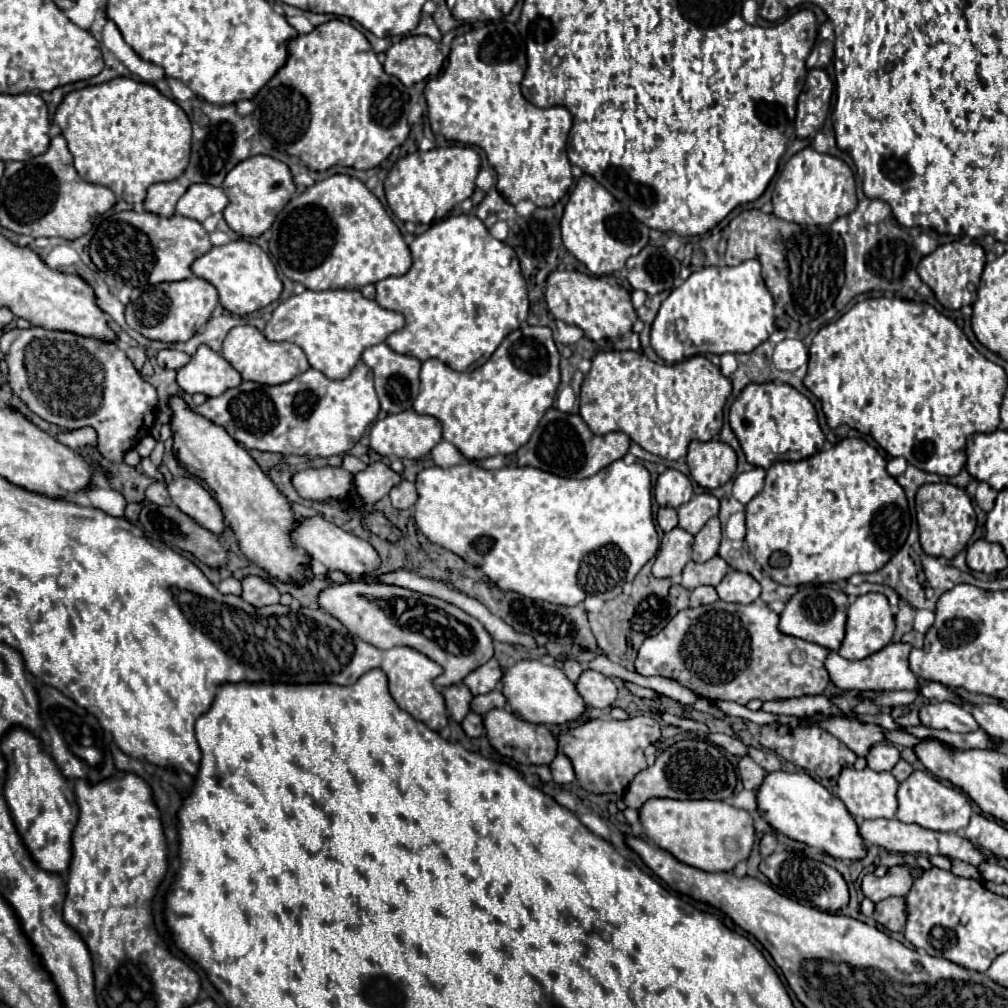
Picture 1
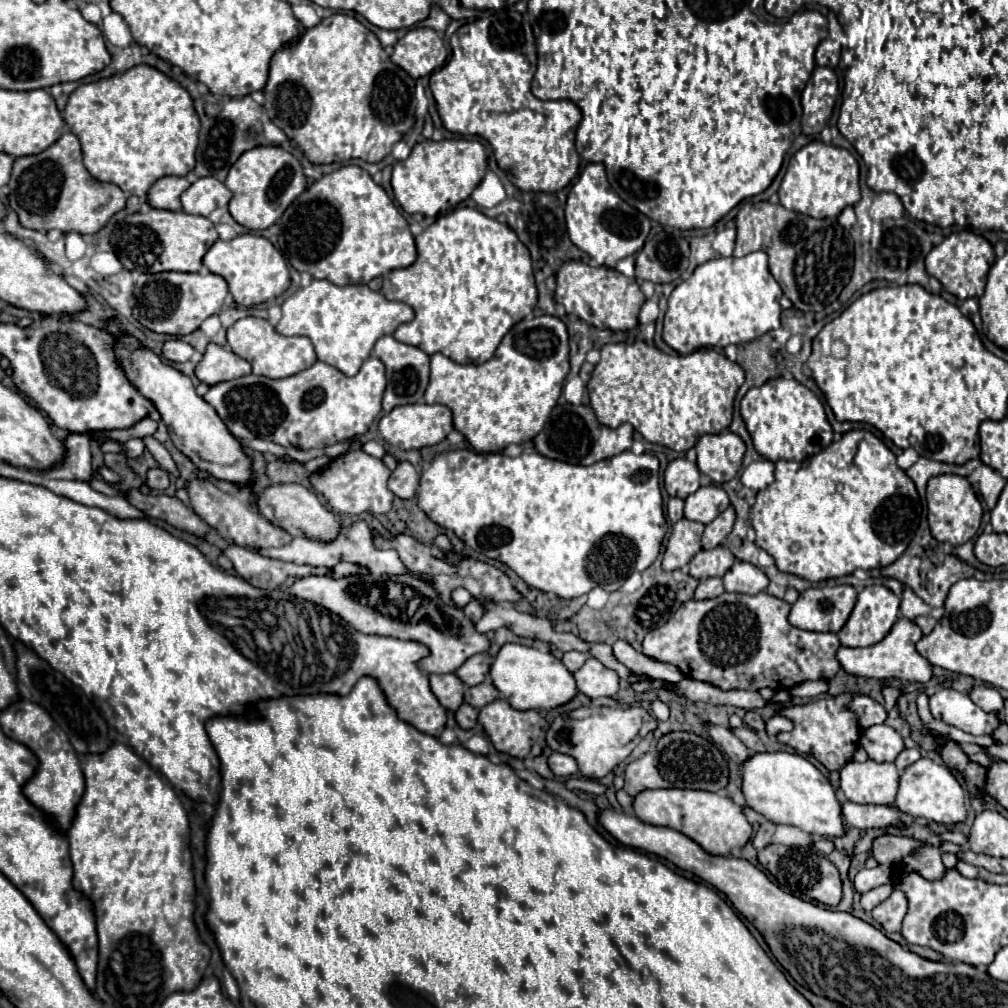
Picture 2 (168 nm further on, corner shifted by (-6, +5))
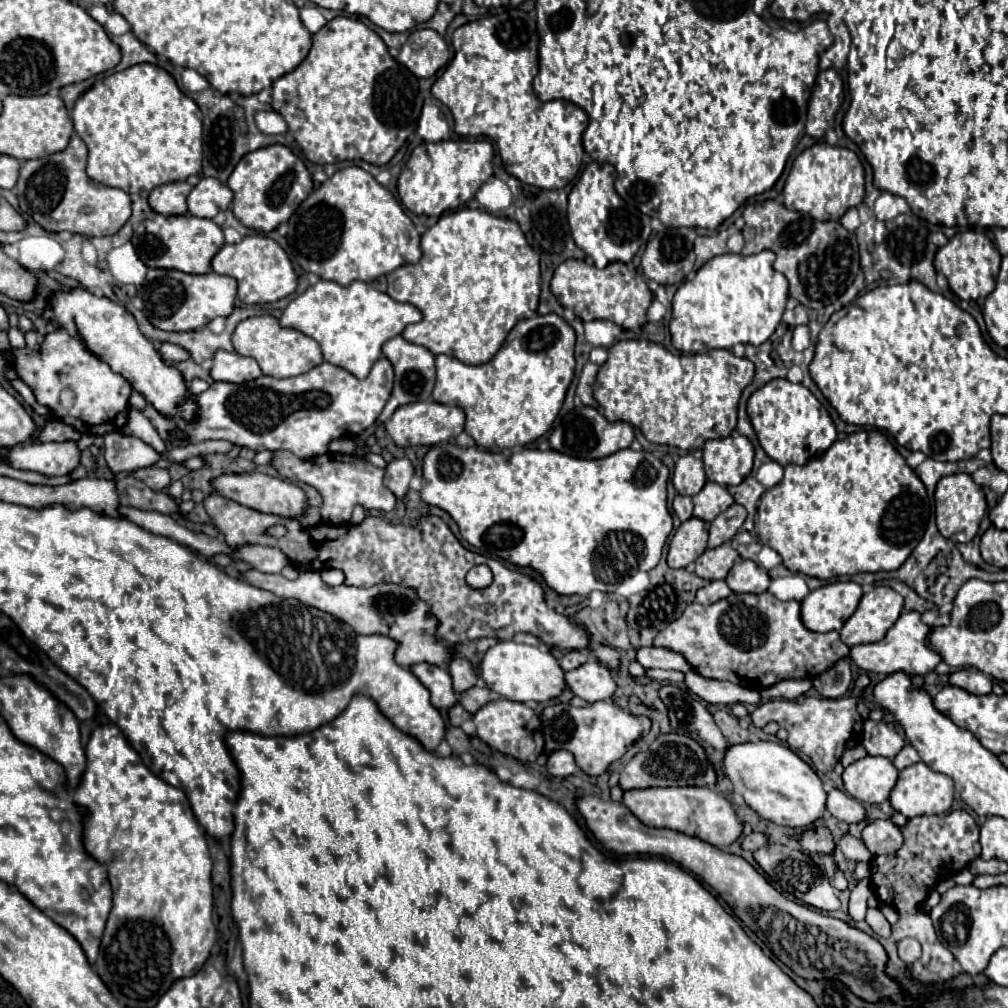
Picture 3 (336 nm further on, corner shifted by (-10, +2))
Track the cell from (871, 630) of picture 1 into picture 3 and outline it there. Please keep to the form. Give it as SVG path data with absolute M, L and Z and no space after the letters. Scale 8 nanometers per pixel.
M874 587L864 593L854 615L840 629L840 637L848 647L860 643L876 643L886 637L886 631L902 613L904 597L890 587Z

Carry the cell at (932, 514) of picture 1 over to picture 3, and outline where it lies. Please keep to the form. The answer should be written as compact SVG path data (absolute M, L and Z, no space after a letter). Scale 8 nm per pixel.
M954 473L948 477L942 477L936 487L936 525L938 531L952 539L954 543L968 543L978 533L980 521L986 513L986 497L980 485L974 483L974 479L968 473Z

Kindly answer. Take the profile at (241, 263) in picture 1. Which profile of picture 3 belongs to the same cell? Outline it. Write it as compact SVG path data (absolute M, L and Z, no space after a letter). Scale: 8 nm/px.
M248 235L236 245L224 245L212 259L212 271L220 275L230 275L238 281L238 297L242 303L272 303L282 297L288 297L296 291L298 279L288 259L286 251L270 237Z

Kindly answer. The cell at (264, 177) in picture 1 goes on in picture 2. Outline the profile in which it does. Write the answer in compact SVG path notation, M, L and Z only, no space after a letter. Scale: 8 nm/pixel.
M260 146L244 152L238 158L228 172L226 186L234 194L230 200L232 218L250 230L264 230L284 214L300 192L306 190L306 176L302 174L300 162L290 152L282 150L280 146Z

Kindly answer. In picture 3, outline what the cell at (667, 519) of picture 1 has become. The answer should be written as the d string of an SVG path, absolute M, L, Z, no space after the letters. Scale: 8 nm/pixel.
M676 495L674 503L672 503L672 509L676 511L680 521L686 521L686 519L692 517L692 499L688 495Z

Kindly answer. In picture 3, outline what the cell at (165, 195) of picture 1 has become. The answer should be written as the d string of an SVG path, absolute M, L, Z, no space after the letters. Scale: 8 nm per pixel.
M186 181L166 183L152 189L148 201L150 201L150 207L160 215L184 215L188 213L186 197L190 191L192 191L192 185Z

